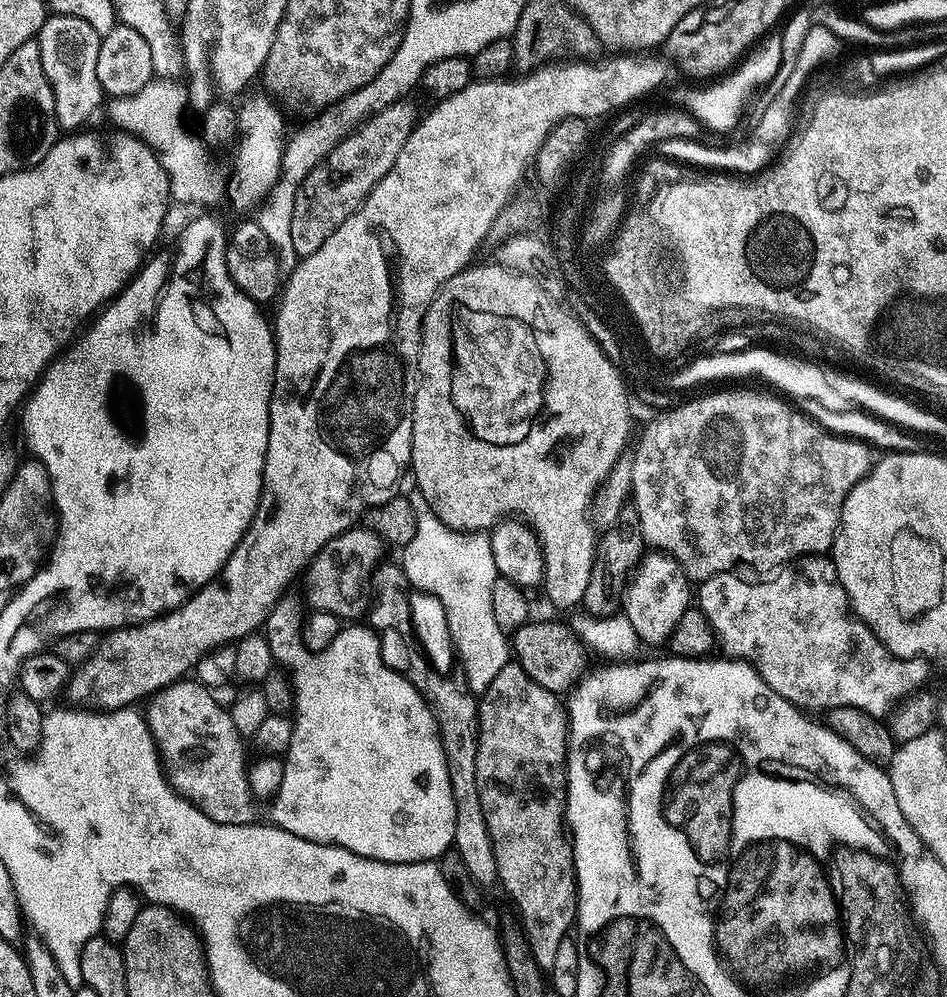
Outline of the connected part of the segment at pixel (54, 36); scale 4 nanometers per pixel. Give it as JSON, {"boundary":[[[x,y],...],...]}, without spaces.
{"boundary":[[[49,15],[40,27],[38,43],[42,70],[52,87],[56,123],[64,130],[80,130],[96,112],[102,93],[98,82],[98,50],[101,35],[88,21],[72,16]]]}

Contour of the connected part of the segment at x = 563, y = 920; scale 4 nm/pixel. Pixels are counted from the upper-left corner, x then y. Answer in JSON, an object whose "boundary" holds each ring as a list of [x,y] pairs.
{"boundary":[[[509,662],[498,670],[498,675],[494,677],[494,682],[479,697],[478,700],[478,727],[476,729],[478,738],[478,752],[476,754],[476,777],[478,778],[478,798],[482,802],[482,814],[486,814],[486,830],[490,834],[490,842],[494,850],[494,862],[496,863],[496,874],[499,887],[504,887],[508,891],[510,899],[516,903],[516,908],[520,911],[518,923],[524,930],[524,936],[530,942],[530,954],[538,962],[538,966],[545,970],[551,970],[556,964],[556,959],[560,956],[560,943],[564,940],[564,935],[574,928],[576,918],[576,867],[572,857],[572,841],[570,833],[566,827],[566,809],[568,806],[568,786],[566,783],[566,765],[568,763],[568,714],[561,697],[557,693],[546,690],[534,682],[526,670],[515,662]]]}

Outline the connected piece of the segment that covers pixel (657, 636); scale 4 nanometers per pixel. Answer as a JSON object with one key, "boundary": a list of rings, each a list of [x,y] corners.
{"boundary":[[[649,551],[636,568],[634,577],[622,597],[622,614],[630,618],[630,626],[634,626],[634,634],[638,634],[641,645],[667,645],[672,638],[674,626],[686,614],[690,607],[694,592],[690,589],[688,576],[673,556],[665,556],[663,552]]]}

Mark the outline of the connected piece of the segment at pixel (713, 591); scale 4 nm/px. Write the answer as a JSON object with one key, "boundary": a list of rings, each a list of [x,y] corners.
{"boundary":[[[817,554],[814,556],[802,556],[798,560],[792,560],[788,564],[783,565],[769,580],[760,580],[757,584],[751,584],[748,580],[736,576],[735,571],[723,572],[722,574],[714,574],[714,578],[706,578],[702,581],[698,588],[698,607],[704,616],[710,622],[710,626],[716,632],[716,639],[719,647],[725,648],[729,657],[743,660],[745,664],[749,664],[756,673],[763,678],[766,686],[770,686],[770,690],[774,690],[782,698],[786,698],[791,704],[795,704],[801,710],[812,710],[808,708],[821,708],[827,710],[830,708],[841,708],[842,706],[854,706],[858,710],[862,710],[871,716],[881,718],[887,717],[891,711],[893,704],[905,696],[911,695],[913,692],[923,689],[924,684],[928,680],[928,671],[930,665],[922,656],[895,656],[879,638],[873,634],[861,620],[856,619],[848,602],[848,595],[843,586],[838,582],[838,574],[836,568],[832,565],[831,559],[827,555]]]}

